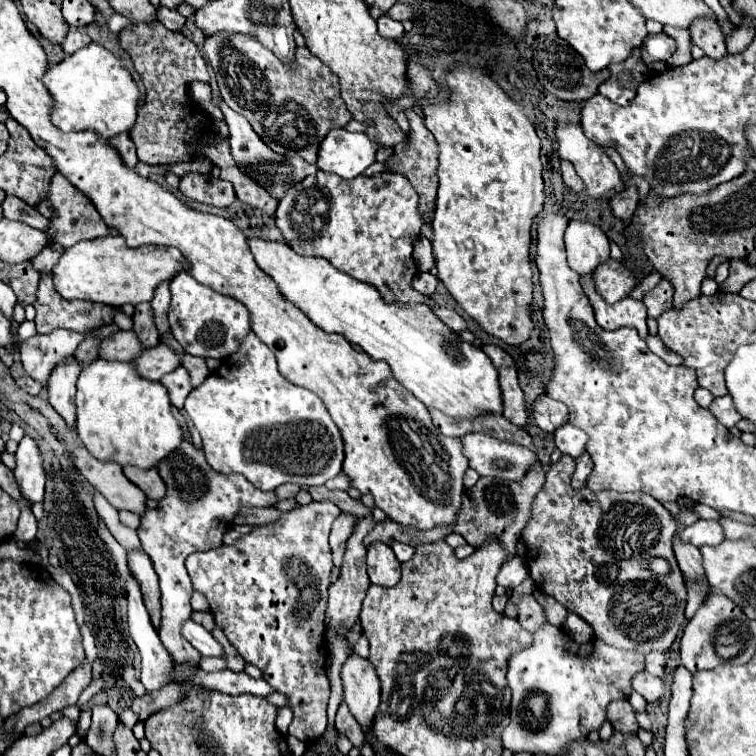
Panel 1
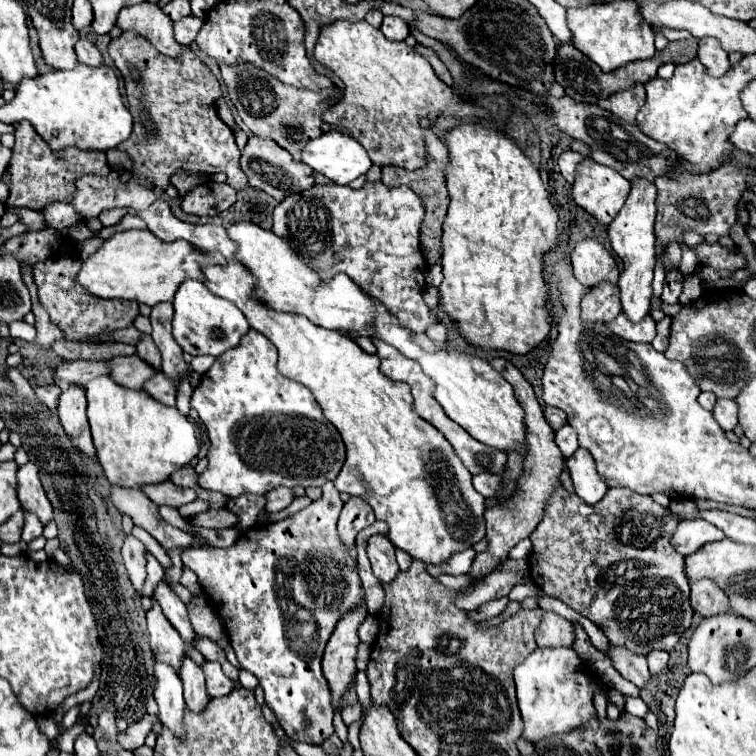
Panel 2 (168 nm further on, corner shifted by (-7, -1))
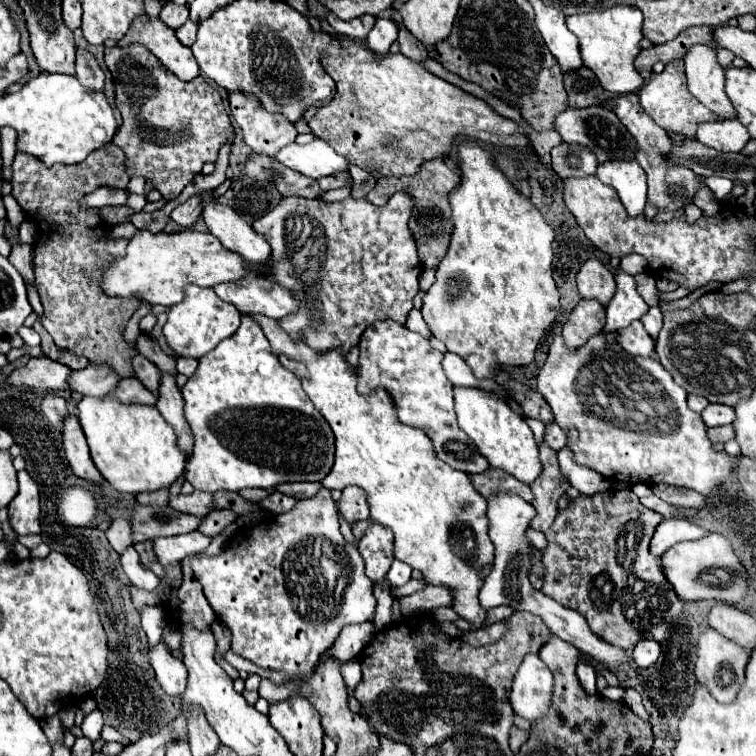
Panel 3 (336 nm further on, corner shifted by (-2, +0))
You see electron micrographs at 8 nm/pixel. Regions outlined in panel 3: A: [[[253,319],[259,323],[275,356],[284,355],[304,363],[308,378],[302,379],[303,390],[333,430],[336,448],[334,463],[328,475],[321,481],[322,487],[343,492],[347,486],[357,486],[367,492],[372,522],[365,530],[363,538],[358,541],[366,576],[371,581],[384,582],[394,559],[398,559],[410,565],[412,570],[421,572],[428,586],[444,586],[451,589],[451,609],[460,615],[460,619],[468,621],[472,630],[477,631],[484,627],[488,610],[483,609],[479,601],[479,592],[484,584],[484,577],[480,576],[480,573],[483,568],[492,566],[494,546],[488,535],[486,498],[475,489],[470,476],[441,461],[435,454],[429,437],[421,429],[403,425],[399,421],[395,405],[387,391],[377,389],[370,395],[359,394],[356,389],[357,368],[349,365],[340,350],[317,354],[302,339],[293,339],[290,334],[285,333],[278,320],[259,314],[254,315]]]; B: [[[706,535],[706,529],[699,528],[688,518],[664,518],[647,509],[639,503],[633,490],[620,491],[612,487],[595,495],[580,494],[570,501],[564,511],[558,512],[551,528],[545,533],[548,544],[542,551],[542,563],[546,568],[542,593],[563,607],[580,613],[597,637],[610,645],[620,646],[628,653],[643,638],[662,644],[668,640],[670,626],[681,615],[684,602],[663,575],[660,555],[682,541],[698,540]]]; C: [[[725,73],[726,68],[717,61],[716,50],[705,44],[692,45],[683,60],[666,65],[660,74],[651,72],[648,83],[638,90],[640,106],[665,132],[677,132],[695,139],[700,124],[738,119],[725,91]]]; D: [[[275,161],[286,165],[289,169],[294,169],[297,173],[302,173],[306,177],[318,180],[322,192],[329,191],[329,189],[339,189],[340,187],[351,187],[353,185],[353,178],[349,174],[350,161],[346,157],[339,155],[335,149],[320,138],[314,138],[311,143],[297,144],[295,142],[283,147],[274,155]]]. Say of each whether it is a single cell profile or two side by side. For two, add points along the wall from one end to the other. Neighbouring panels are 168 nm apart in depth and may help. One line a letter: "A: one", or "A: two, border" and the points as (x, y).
A: two, border (372, 522), (375, 521), (383, 524), (392, 532), (394, 558)
B: two, border (664, 518), (655, 527), (649, 542), (649, 550), (659, 557)
C: two, border (682, 60), (687, 89), (718, 119)
D: two, border (347, 170), (338, 170), (331, 174), (326, 174), (318, 180)

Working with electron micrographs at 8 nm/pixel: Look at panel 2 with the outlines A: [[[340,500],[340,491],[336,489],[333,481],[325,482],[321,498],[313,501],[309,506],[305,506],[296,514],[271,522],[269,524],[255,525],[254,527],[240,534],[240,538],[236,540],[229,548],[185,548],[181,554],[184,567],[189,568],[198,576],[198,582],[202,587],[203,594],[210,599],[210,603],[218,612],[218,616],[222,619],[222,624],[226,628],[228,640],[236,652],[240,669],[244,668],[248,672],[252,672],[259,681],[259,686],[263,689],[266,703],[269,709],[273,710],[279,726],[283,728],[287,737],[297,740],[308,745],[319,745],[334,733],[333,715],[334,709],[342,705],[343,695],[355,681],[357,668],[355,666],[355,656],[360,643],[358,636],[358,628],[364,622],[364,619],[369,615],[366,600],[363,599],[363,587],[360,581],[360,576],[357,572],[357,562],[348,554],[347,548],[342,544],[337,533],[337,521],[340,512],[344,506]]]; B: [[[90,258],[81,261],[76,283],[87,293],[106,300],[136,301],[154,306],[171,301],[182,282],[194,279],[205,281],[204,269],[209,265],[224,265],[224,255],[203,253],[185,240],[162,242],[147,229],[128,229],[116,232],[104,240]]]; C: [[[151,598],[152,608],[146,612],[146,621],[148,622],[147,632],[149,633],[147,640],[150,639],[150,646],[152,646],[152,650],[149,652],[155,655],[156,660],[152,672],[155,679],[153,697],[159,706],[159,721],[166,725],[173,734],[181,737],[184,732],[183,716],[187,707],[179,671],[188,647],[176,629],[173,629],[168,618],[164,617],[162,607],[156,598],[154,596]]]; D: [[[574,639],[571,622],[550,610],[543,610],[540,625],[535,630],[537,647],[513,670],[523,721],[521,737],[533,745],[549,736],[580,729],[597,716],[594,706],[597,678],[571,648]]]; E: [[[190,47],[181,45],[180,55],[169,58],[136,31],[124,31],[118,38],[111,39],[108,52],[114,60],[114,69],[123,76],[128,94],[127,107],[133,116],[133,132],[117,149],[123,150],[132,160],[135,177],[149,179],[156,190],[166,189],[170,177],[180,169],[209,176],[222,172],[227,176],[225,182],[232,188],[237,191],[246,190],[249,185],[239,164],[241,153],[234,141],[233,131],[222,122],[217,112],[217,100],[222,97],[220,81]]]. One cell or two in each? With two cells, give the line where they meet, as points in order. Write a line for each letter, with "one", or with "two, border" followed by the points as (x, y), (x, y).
A: two, border (362, 599), (335, 624), (323, 650), (321, 670), (331, 691), (331, 703), (335, 707)
B: one
C: two, border (155, 659), (166, 661), (178, 671)
D: two, border (537, 646), (556, 647), (558, 645), (566, 645), (570, 647)
E: one

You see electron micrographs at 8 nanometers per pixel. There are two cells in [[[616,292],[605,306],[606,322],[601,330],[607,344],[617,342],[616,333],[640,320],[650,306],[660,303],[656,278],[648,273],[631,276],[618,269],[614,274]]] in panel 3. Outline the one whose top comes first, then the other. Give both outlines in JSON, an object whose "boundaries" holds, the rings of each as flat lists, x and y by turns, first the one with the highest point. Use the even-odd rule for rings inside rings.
{"boundaries":[[[618,269,614,277,616,292,605,306,606,322,600,332,605,336,607,344,617,342,616,333,626,329,633,321,640,320,650,307,637,291,634,276]],[[638,273,634,276,637,291,643,297,645,303,649,306,655,306,660,303,660,291,656,286,656,278,648,273]]]}

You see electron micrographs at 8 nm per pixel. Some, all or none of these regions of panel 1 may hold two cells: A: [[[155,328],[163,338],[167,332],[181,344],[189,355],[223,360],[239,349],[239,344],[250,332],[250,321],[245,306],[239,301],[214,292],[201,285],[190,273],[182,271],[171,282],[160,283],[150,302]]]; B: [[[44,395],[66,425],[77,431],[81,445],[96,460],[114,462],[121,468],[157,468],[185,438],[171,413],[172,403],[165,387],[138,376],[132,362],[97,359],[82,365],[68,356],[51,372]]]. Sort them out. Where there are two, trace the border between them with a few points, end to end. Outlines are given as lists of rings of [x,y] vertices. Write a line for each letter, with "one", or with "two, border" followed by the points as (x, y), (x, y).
A: two, border (170, 282), (170, 301), (167, 313), (170, 331)
B: two, border (83, 365), (75, 384), (76, 429)

